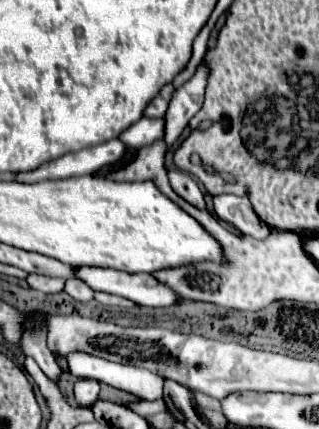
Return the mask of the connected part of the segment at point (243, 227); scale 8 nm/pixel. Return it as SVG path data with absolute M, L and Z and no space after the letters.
M217 195L213 199L213 209L219 219L235 225L243 235L255 239L265 239L269 235L269 227L259 219L259 215L255 215L247 197Z

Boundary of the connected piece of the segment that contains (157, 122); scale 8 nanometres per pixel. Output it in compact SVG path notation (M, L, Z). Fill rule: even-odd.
M143 117L139 119L133 127L129 127L127 131L123 131L119 135L119 139L129 145L131 149L139 149L139 147L147 147L159 139L163 139L163 119L149 119Z

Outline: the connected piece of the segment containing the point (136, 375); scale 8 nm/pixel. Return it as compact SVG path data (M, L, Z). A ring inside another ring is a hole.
M75 351L75 377L95 379L99 383L119 387L145 401L155 401L157 387L163 387L163 379L147 369L111 363L107 359L99 359L97 355L87 355L85 351Z

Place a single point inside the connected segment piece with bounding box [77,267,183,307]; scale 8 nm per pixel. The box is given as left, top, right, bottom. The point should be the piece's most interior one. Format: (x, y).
(142, 288)

